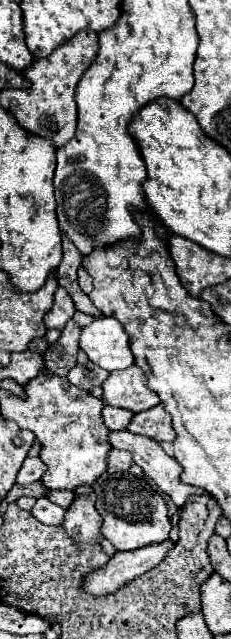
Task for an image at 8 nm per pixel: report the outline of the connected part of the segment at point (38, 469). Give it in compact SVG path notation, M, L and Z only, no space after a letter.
M36 456L36 458L26 458L20 472L18 472L18 478L16 482L18 484L32 484L32 482L38 482L42 478L42 474L46 472L46 464Z

